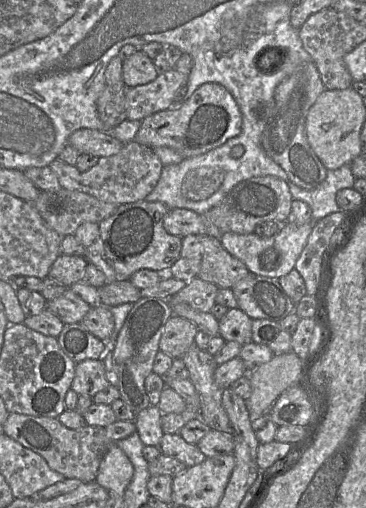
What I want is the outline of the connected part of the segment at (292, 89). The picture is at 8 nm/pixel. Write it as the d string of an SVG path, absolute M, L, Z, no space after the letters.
M313 61L298 66L276 87L274 118L261 137L261 146L266 154L283 168L290 181L308 191L317 188L326 179L328 171L312 150L305 131L307 113L324 90Z

